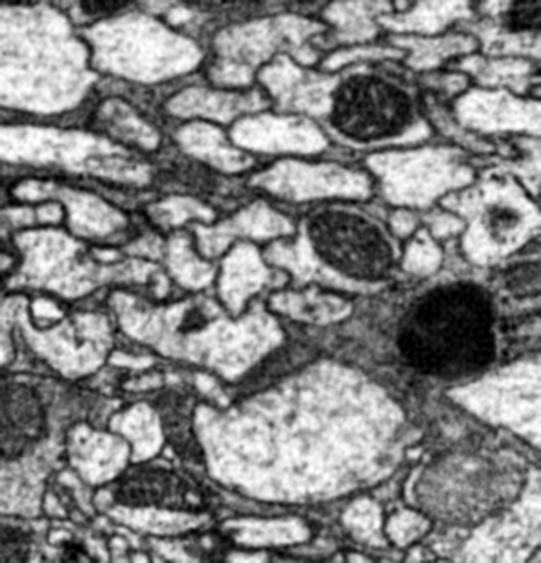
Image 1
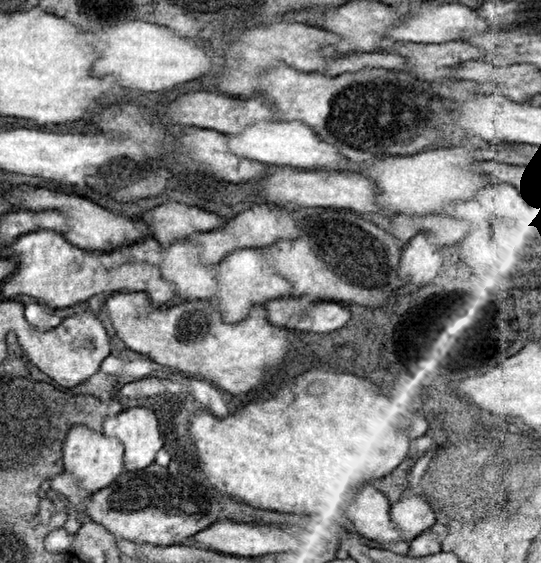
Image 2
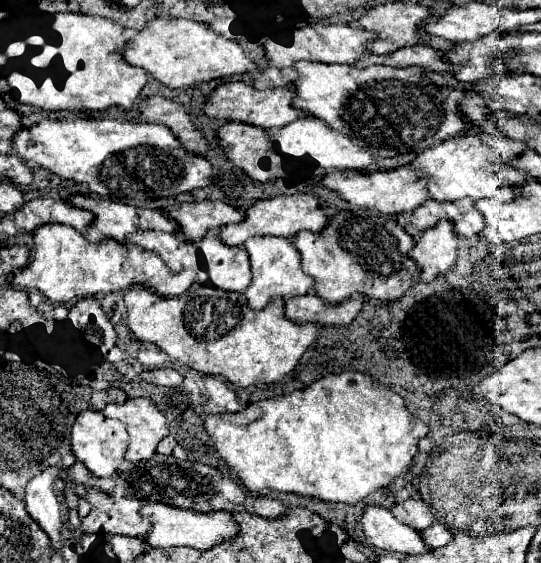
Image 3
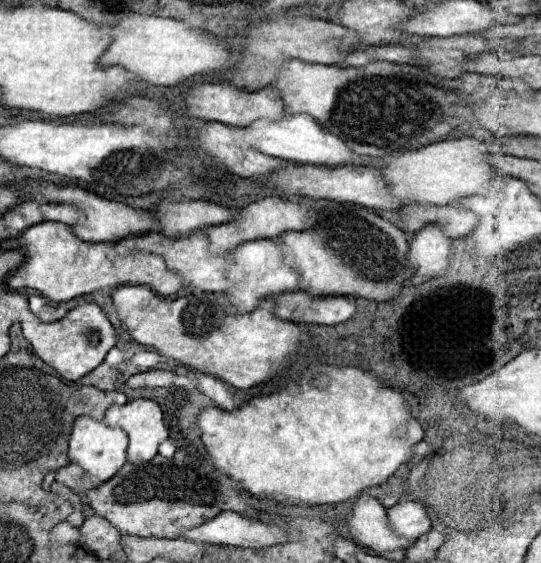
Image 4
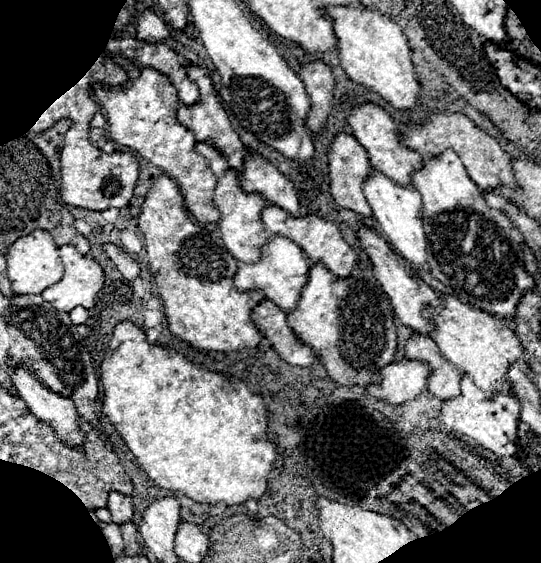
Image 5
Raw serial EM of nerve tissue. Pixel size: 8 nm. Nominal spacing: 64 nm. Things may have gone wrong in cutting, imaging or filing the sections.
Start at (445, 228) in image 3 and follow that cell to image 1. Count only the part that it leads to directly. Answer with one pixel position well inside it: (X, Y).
(423, 257)

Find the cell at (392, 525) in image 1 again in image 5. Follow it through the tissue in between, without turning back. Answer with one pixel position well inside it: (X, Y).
(191, 544)

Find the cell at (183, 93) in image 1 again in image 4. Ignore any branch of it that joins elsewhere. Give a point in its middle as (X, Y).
(213, 102)

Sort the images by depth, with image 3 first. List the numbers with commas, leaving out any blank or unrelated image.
3, 5, 4, 2, 1

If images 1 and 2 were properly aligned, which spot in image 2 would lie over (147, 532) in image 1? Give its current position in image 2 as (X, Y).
(142, 539)

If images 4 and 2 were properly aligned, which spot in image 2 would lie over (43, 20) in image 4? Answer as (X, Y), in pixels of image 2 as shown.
(38, 27)

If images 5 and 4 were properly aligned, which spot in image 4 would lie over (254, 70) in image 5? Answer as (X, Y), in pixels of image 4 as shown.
(103, 152)

